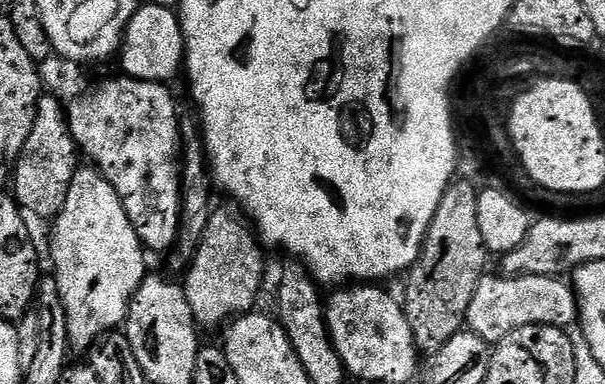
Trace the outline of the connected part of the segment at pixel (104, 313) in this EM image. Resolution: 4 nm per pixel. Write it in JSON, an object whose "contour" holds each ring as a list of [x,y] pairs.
{"contour":[[[86,164],[74,175],[72,188],[64,208],[53,219],[54,235],[50,238],[50,258],[54,261],[52,277],[58,283],[58,294],[66,308],[70,344],[75,351],[89,351],[99,340],[117,331],[125,323],[130,313],[130,302],[134,299],[143,280],[148,277],[146,270],[147,251],[136,236],[128,220],[126,210],[122,207],[116,188],[99,173],[93,165]]]}

